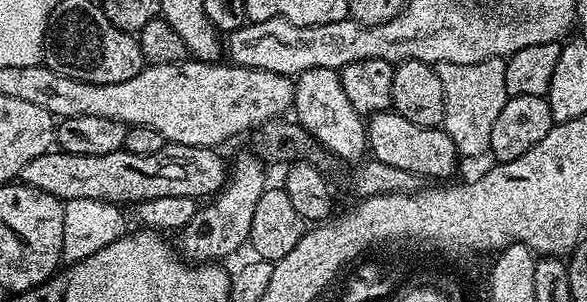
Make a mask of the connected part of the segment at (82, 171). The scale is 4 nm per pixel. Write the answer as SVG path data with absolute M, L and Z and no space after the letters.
M168 142L164 143L161 150L157 150L157 154L148 156L122 150L96 156L52 150L33 158L33 162L23 168L21 180L31 188L53 194L64 202L73 199L97 199L118 206L134 206L149 198L211 198L225 184L229 169L228 161L223 161L217 153L215 148Z

